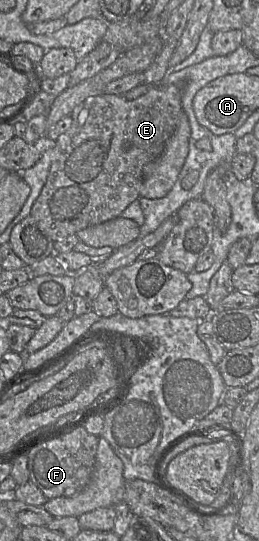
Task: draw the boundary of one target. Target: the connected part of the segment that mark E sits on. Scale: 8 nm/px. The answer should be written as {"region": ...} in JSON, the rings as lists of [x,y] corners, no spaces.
{"region":[[[154,85],[134,100],[104,93],[88,97],[77,105],[70,115],[71,127],[54,141],[46,183],[31,209],[30,215],[41,231],[56,242],[88,227],[120,217],[140,197],[145,166],[162,154],[182,113],[185,113],[182,108],[182,91],[176,85]]]}

